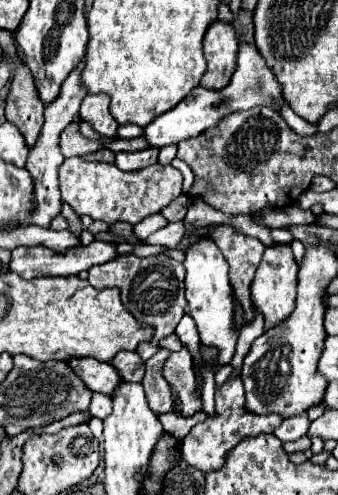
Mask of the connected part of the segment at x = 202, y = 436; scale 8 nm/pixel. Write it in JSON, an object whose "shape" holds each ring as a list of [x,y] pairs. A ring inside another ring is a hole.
{"shape":[[[230,376],[218,390],[216,390],[216,414],[208,416],[204,422],[196,424],[188,436],[182,440],[182,458],[190,466],[196,466],[204,474],[218,470],[224,464],[228,450],[232,450],[242,438],[258,436],[262,432],[274,432],[284,418],[280,414],[252,414],[244,406],[244,384],[238,376]]]}

